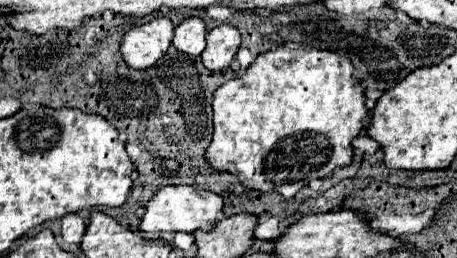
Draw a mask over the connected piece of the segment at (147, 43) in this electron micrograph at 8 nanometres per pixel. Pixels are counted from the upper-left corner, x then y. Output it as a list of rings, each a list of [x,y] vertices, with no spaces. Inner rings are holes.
[[[157,17],[123,35],[121,55],[129,67],[147,69],[167,53],[171,39],[173,23],[167,17]]]

